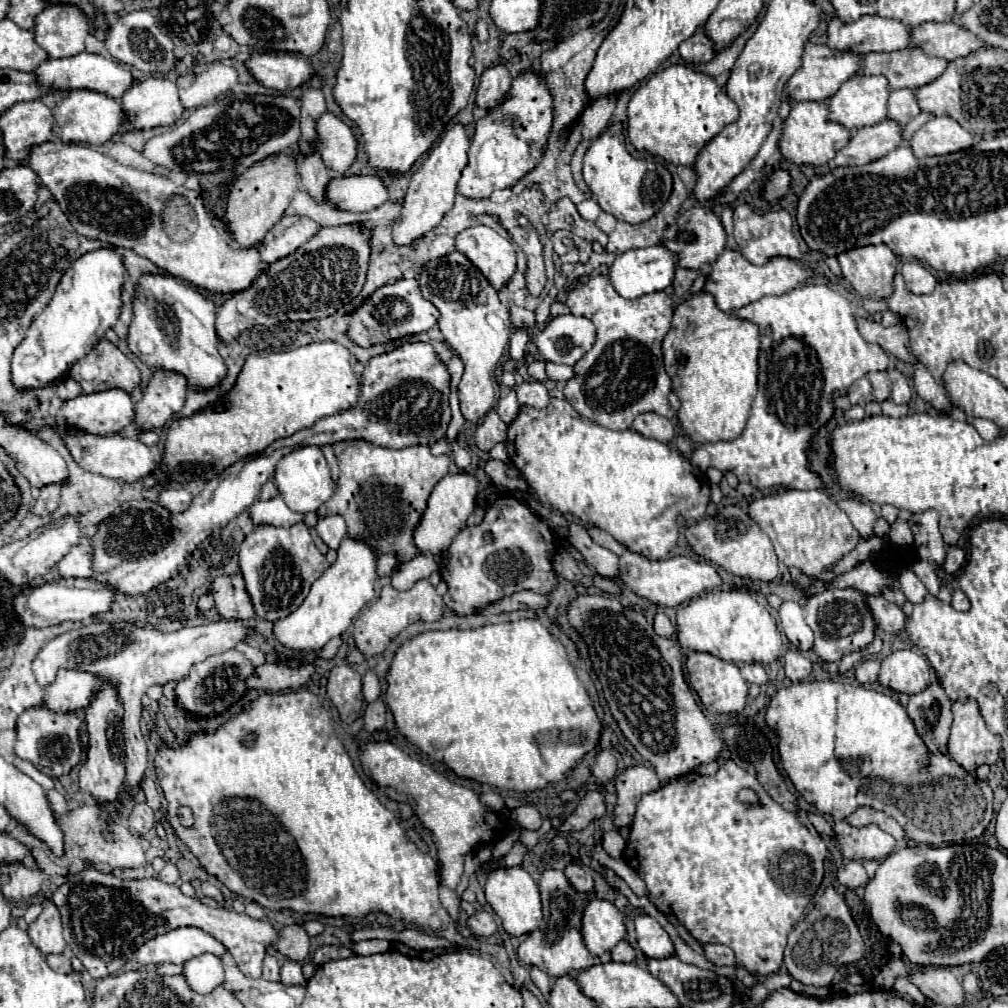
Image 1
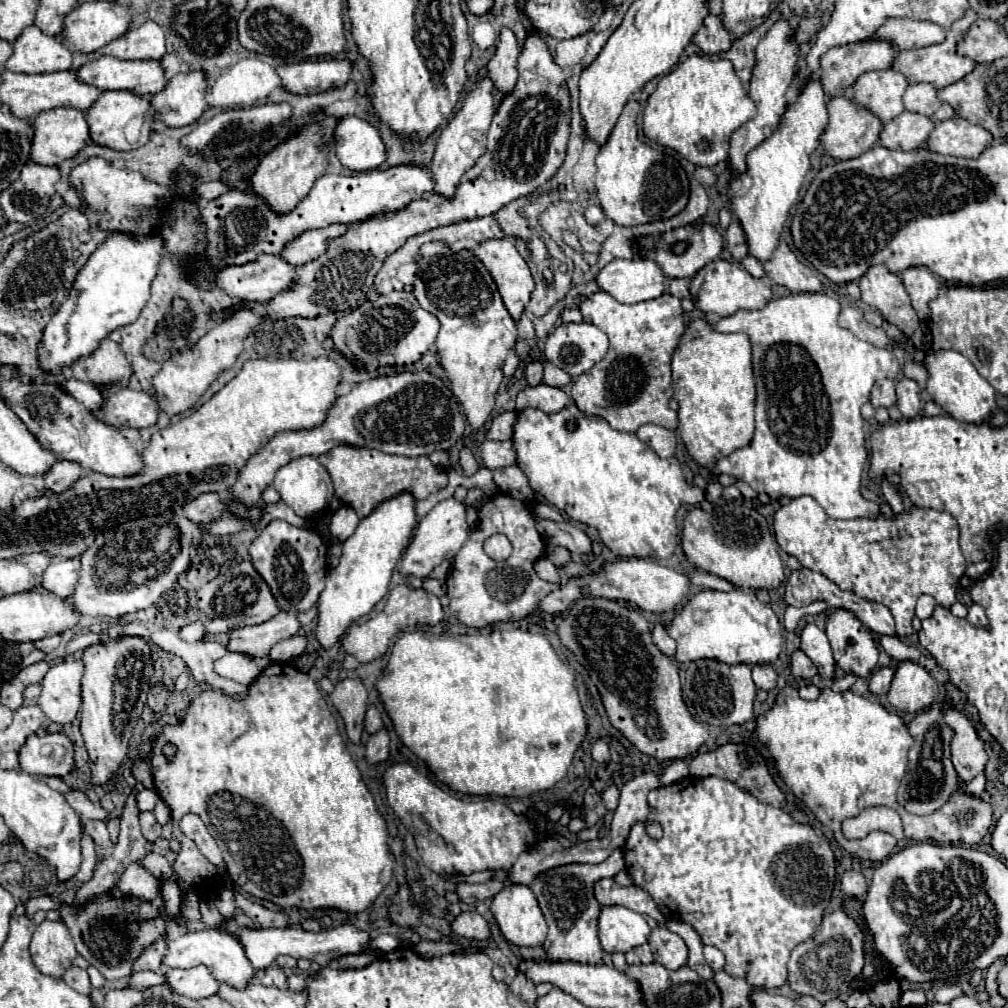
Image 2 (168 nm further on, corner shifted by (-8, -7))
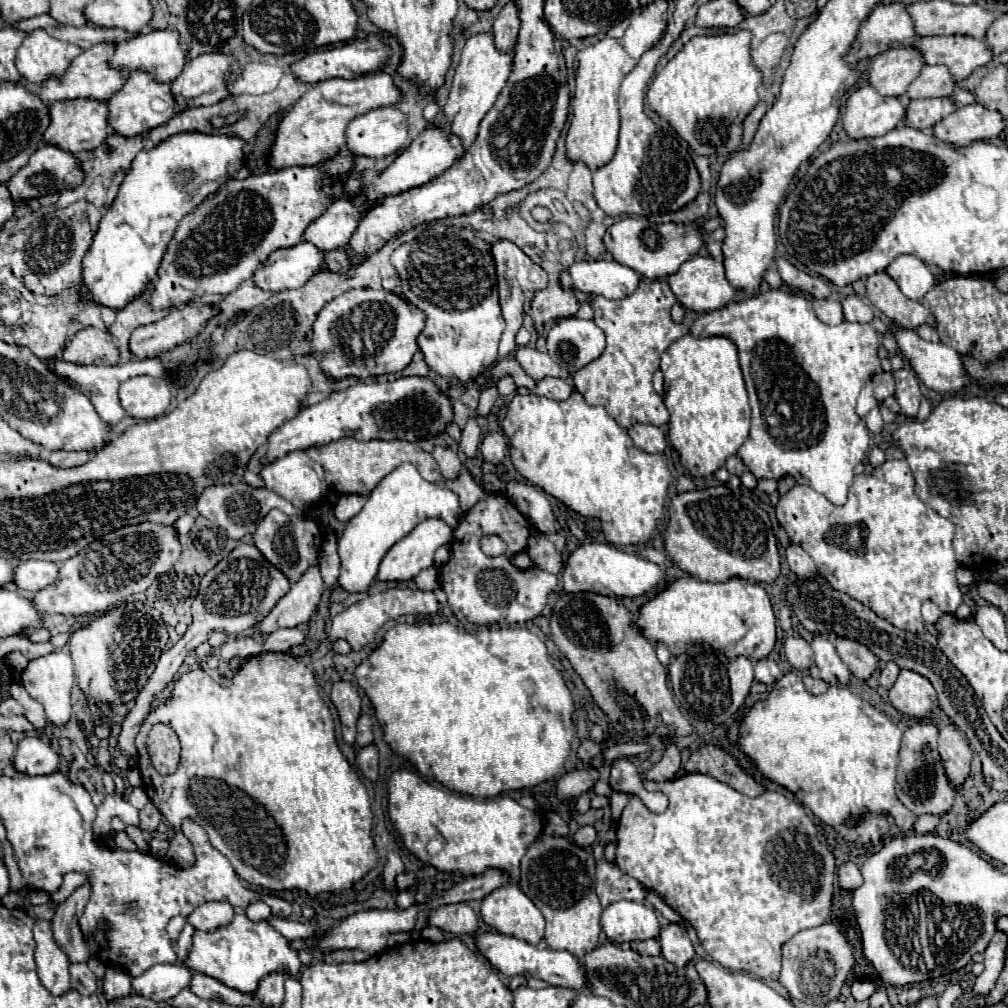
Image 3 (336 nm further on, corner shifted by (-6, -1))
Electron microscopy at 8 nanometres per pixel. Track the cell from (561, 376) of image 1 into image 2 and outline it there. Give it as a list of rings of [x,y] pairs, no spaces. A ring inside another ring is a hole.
[[[544,361],[544,377],[542,377],[542,383],[546,385],[552,385],[552,387],[564,387],[568,385],[572,379],[568,373],[564,373],[562,369],[554,367],[550,361]]]

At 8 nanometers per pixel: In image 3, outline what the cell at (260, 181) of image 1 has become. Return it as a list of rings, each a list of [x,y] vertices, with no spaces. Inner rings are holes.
[[[372,73],[364,77],[356,77],[352,81],[346,79],[326,79],[316,83],[308,93],[300,97],[300,101],[288,111],[288,115],[280,121],[274,145],[270,149],[268,165],[272,169],[284,167],[308,167],[324,163],[346,145],[346,125],[350,119],[364,115],[378,107],[388,107],[400,101],[400,91],[394,87],[392,77],[386,73]]]

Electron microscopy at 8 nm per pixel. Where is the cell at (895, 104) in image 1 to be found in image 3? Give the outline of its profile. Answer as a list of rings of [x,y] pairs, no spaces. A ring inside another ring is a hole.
[[[926,65],[922,73],[910,83],[908,97],[910,99],[926,99],[926,97],[948,97],[956,87],[956,81],[950,77],[944,65]]]

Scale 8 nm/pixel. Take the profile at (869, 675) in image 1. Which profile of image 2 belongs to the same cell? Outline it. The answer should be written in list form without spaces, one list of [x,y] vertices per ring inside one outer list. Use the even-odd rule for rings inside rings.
[[[882,667],[882,669],[874,671],[874,675],[870,677],[870,691],[874,695],[886,695],[890,691],[892,679],[894,679],[894,669],[892,667]]]

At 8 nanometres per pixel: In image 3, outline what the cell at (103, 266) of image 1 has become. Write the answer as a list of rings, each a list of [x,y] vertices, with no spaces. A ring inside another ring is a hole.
[[[194,131],[172,135],[152,151],[140,151],[84,257],[84,299],[114,311],[136,299],[156,277],[180,219],[240,169],[242,147],[242,139]]]

